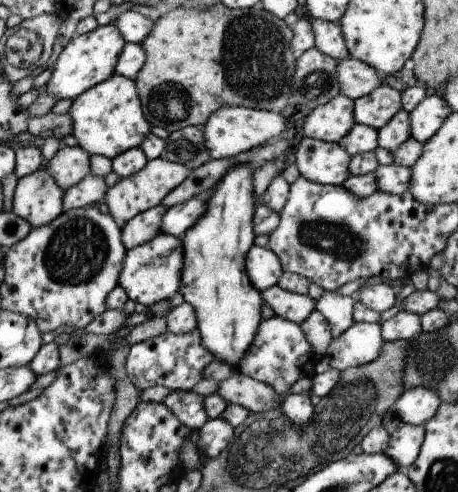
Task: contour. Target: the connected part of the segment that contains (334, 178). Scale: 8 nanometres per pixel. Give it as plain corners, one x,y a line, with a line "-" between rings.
305,137
295,147
292,155
292,163
305,180
319,183
320,185
341,185
351,175
348,169
351,157
336,143

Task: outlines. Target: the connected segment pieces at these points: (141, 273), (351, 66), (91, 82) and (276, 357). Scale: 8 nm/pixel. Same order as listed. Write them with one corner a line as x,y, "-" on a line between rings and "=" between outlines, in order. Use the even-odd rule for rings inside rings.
159,232
145,244
130,248
125,253
118,283
124,288
129,300
149,308
159,301
167,300
178,290
182,268
181,238
=
349,58
336,66
340,94
352,101
369,94
375,87
383,85
377,79
375,69
360,60
=
107,23
103,26
97,25
97,28
84,35
74,34
56,58
55,67
46,82
46,92
58,100
74,99
84,90
104,81
114,73
114,66
125,43
121,33
113,23
=
274,314
259,322
254,339
251,340
250,347
247,347
246,355
238,360
237,372
269,384
279,395
284,394
299,378
312,378
315,375
313,364
317,357
301,327

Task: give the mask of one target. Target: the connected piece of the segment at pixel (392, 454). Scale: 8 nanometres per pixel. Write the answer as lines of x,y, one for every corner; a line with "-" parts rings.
403,423
389,437
387,448
383,453
400,470
404,470
415,460
423,439
424,424

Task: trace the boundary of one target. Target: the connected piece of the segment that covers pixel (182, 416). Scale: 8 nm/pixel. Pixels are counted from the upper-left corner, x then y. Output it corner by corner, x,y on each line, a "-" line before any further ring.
175,389
169,391
159,403
170,410
176,419
192,432
198,431
209,419
204,411
203,401
203,396
193,391

